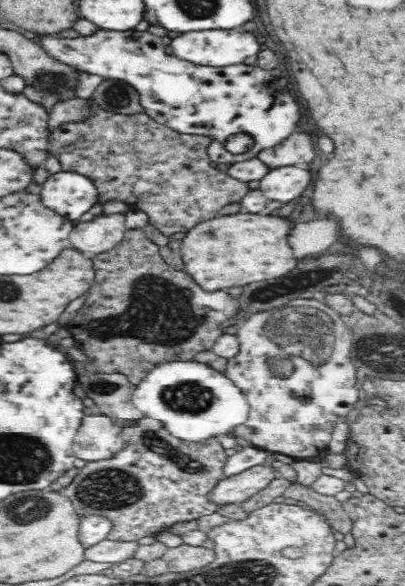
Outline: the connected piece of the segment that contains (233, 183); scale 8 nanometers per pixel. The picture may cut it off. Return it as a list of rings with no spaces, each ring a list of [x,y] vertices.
[[[87,99],[90,117],[77,122],[66,122],[52,130],[50,154],[61,162],[62,171],[71,171],[87,176],[97,186],[98,201],[121,200],[133,209],[145,212],[149,222],[164,236],[172,236],[179,231],[188,231],[205,219],[217,215],[227,203],[237,203],[249,191],[247,182],[233,179],[226,172],[210,167],[210,157],[206,152],[209,138],[179,134],[177,131],[150,119],[145,113],[135,115],[115,114],[99,107],[97,102]]]

